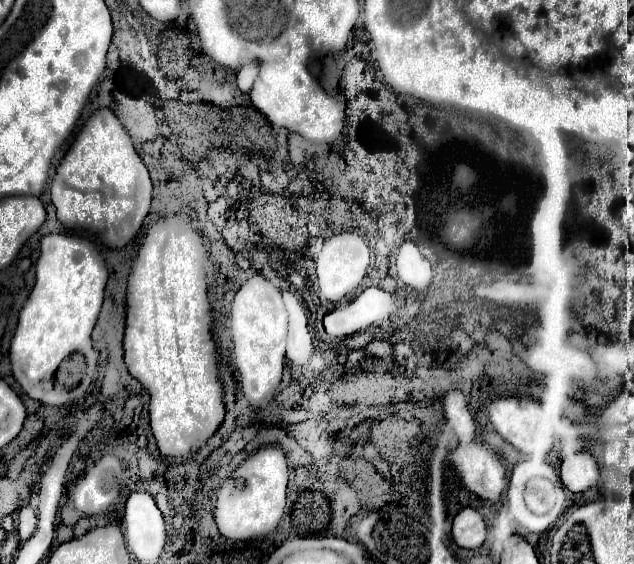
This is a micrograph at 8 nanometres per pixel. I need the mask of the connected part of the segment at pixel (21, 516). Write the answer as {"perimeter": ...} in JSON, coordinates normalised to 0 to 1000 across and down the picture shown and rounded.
{"perimeter":[[[36,897],[27,908],[27,947],[30,947],[33,961],[43,961],[55,940],[58,940],[58,915],[49,897]]]}

